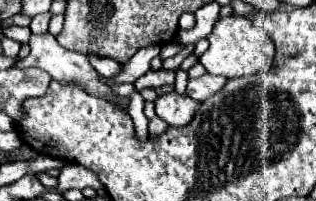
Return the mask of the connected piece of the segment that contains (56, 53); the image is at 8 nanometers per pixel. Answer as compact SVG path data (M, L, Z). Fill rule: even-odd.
M32 33L30 35L30 55L26 59L22 59L18 63L18 67L38 67L38 69L46 71L52 79L58 79L58 81L64 81L64 83L74 83L74 85L82 87L86 93L102 97L106 101L112 101L110 95L114 95L114 91L100 81L100 75L96 73L96 69L90 65L85 55L65 49L50 33L42 33L42 35Z

